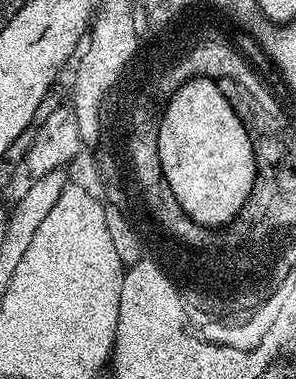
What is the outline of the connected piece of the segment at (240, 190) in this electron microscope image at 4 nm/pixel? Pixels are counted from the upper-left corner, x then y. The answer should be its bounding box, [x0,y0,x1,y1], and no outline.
[158,79,254,228]

